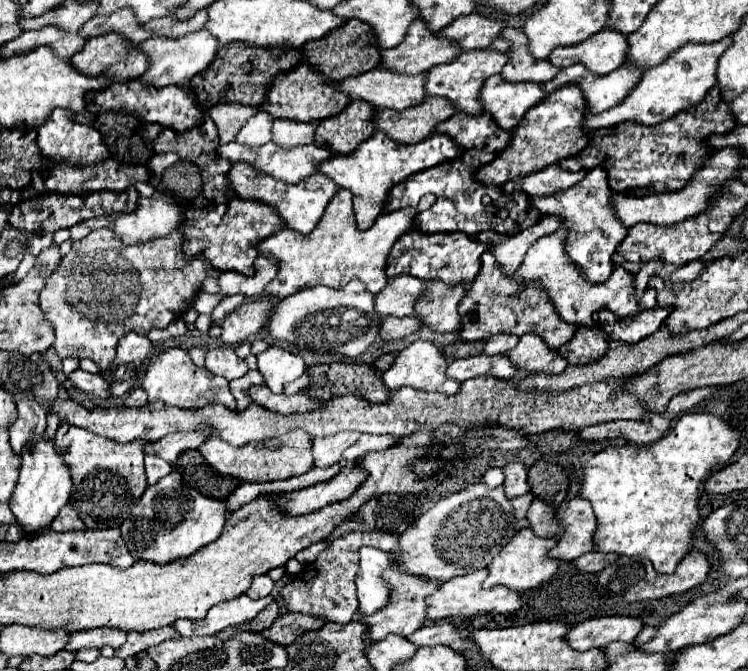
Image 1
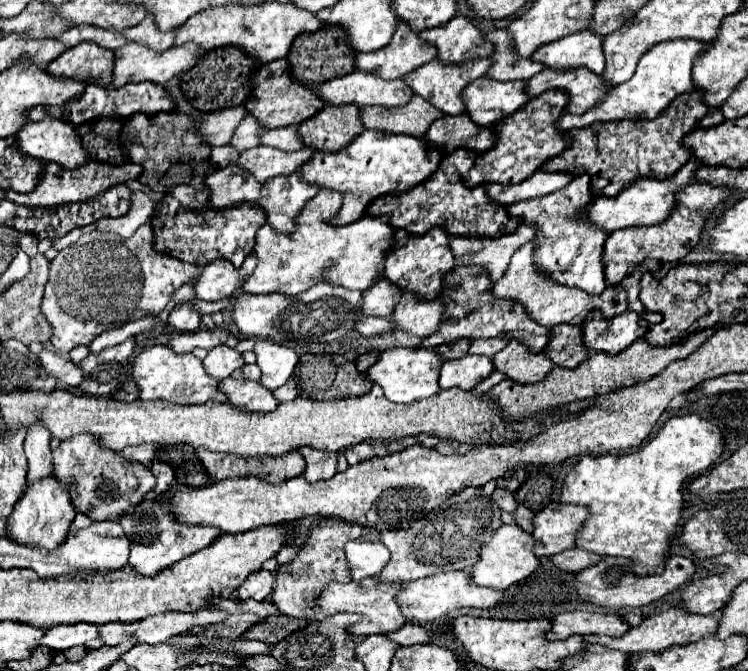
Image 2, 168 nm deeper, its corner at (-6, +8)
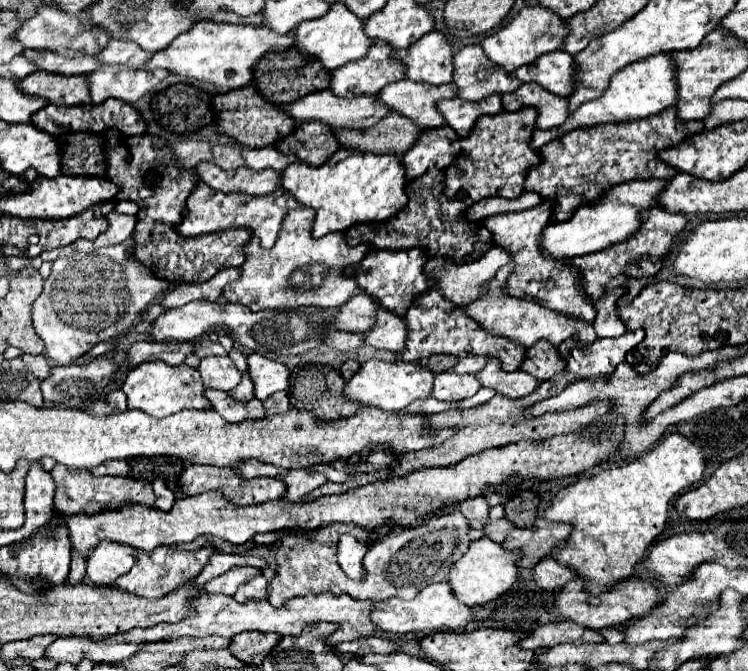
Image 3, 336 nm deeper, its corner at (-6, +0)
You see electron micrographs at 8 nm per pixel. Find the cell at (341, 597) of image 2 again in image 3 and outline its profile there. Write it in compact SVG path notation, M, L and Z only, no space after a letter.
M202 593L194 597L194 609L196 615L182 619L178 623L160 623L152 629L132 629L124 635L114 635L110 641L164 641L164 639L176 639L176 637L208 637L208 635L222 635L222 637L234 637L242 631L262 631L262 633L278 633L282 637L286 635L300 635L304 627L314 627L320 621L336 623L340 629L328 637L328 645L338 645L342 641L356 641L360 637L372 637L378 627L372 623L372 605L374 601L358 601L350 595L332 595L332 593L320 593L320 595L306 595L300 599L290 599L284 607L274 609L268 601L248 601L238 603L234 597L228 595L208 595Z

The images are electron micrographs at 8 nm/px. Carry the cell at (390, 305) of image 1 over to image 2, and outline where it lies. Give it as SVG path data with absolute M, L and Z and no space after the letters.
M378 279L370 289L362 293L362 313L372 317L390 317L394 311L394 305L402 297L402 291L398 291L388 279Z

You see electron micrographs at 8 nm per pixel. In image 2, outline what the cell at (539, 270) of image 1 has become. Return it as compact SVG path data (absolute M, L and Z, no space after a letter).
M524 243L512 255L508 271L502 275L500 281L496 281L492 285L492 293L498 299L510 299L510 301L520 303L524 307L524 311L530 315L530 319L534 319L536 323L540 323L548 329L558 323L580 325L586 319L586 313L590 313L592 309L602 311L604 319L612 319L626 311L626 291L622 287L606 287L606 291L602 295L588 295L580 289L570 289L570 287L552 283L552 281L548 281L548 277L540 275L540 271L532 263L532 251L534 251L534 245Z

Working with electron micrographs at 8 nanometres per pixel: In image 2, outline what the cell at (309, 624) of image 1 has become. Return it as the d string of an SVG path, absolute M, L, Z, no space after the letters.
M280 615L280 617L268 617L266 621L256 623L254 627L250 627L242 637L244 639L254 639L254 641L262 641L268 643L270 647L276 645L278 641L282 641L284 637L288 637L290 633L302 629L306 623L302 619L294 619L288 615Z

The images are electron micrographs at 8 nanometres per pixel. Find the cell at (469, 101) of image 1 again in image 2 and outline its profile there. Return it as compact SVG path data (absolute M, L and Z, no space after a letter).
M474 59L470 63L460 63L460 65L444 65L440 61L430 61L422 67L418 67L416 71L406 75L406 83L412 89L414 95L420 95L422 99L426 99L428 103L432 103L436 109L440 109L446 115L460 115L464 113L464 103L460 99L460 93L464 91L464 87L468 83L472 83L474 79L482 77L488 69L490 69L490 59Z

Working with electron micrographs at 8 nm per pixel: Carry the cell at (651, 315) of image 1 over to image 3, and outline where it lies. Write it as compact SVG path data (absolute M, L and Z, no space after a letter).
M626 331L620 337L604 337L594 343L582 345L572 339L564 341L558 351L566 359L566 367L574 379L594 379L608 377L614 373L616 365L624 361L626 353L644 339L644 331Z

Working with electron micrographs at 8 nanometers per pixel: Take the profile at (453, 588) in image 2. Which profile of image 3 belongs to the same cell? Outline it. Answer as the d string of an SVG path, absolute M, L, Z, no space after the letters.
M432 583L420 589L420 593L412 601L394 597L388 601L374 603L374 613L372 613L372 621L378 625L378 629L390 633L416 633L416 631L442 631L442 629L456 631L460 627L466 627L470 617L472 609L468 609L464 603L456 599L448 583Z

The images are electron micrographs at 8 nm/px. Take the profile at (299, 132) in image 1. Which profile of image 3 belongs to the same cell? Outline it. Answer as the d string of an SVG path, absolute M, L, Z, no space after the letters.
M260 147L260 149L246 149L244 161L246 161L246 167L250 167L254 171L260 171L260 169L266 169L266 167L282 171L290 163L296 161L296 155L292 155L292 153L286 155L286 153L278 151L276 147Z

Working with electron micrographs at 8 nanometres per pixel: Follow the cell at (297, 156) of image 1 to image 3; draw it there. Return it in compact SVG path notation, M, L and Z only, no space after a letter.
M206 161L196 167L200 181L210 185L214 191L222 193L248 193L248 195L270 195L280 185L280 171L274 169L248 169L240 167L236 171L224 171L216 163Z

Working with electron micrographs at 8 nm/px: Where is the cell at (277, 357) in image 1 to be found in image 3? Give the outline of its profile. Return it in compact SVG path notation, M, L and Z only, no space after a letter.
M258 353L248 355L248 373L254 383L254 395L260 401L266 401L272 393L290 387L288 367L264 355L258 355Z

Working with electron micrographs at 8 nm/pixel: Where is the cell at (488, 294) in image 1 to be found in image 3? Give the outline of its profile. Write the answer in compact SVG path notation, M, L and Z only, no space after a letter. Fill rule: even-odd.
M436 287L428 289L424 295L420 295L420 299L416 299L416 303L412 303L412 307L406 313L406 325L408 325L408 339L406 339L406 347L398 353L398 361L420 361L422 357L430 357L436 353L448 353L448 355L456 355L456 357L466 357L466 355L474 353L474 355L498 357L502 361L504 371L516 371L524 363L526 349L520 343L506 339L502 335L492 335L492 333L484 331L474 319L470 319L470 315L466 315L464 307L448 301ZM422 311L424 313L430 311L436 317L430 333L424 331L424 327L422 327Z

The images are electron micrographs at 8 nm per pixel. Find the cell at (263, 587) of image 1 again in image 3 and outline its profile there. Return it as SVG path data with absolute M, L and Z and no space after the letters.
M258 575L254 579L250 579L248 583L240 585L234 599L238 603L246 603L246 601L260 601L268 597L268 581L264 575Z

